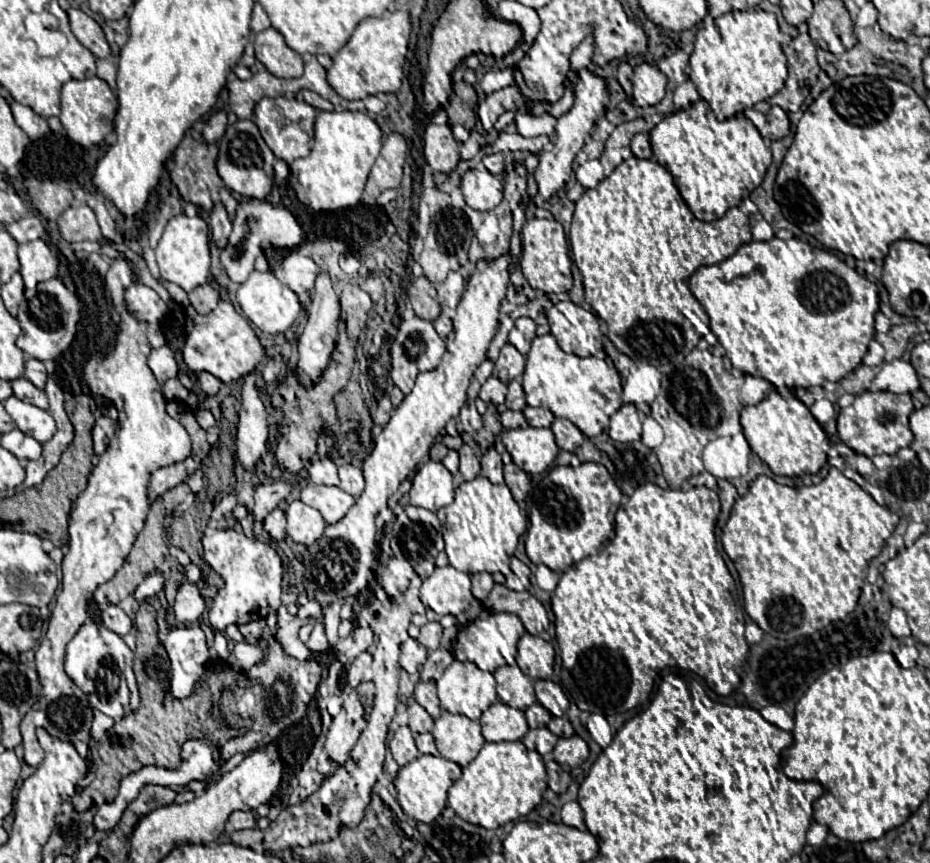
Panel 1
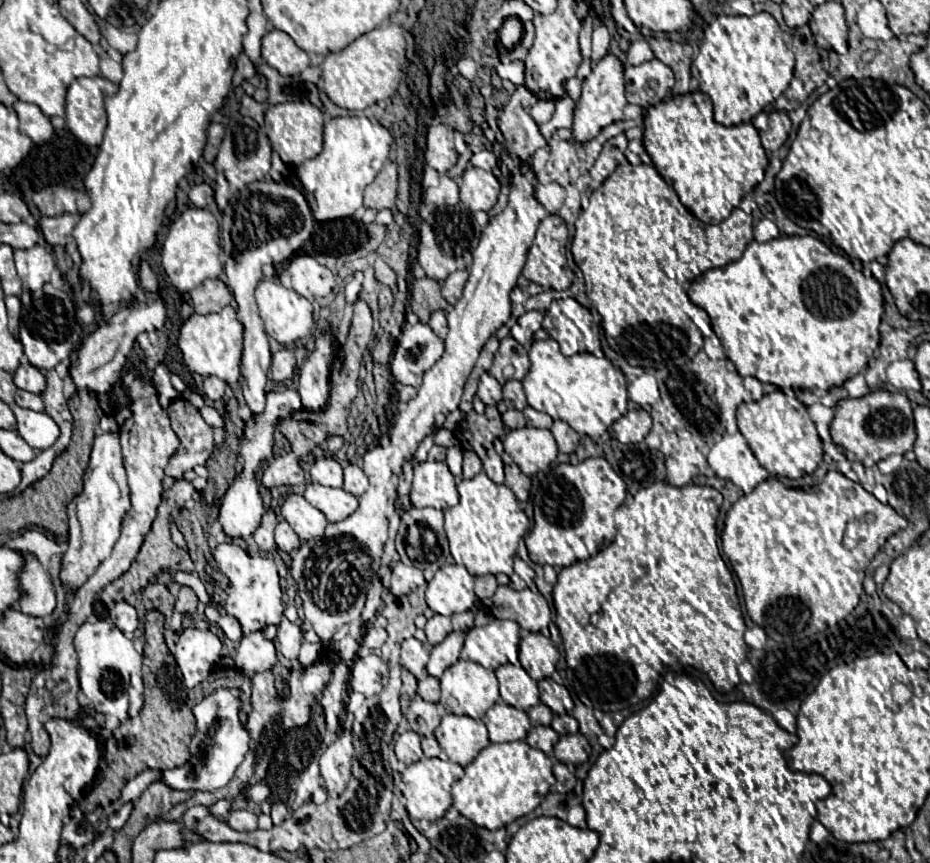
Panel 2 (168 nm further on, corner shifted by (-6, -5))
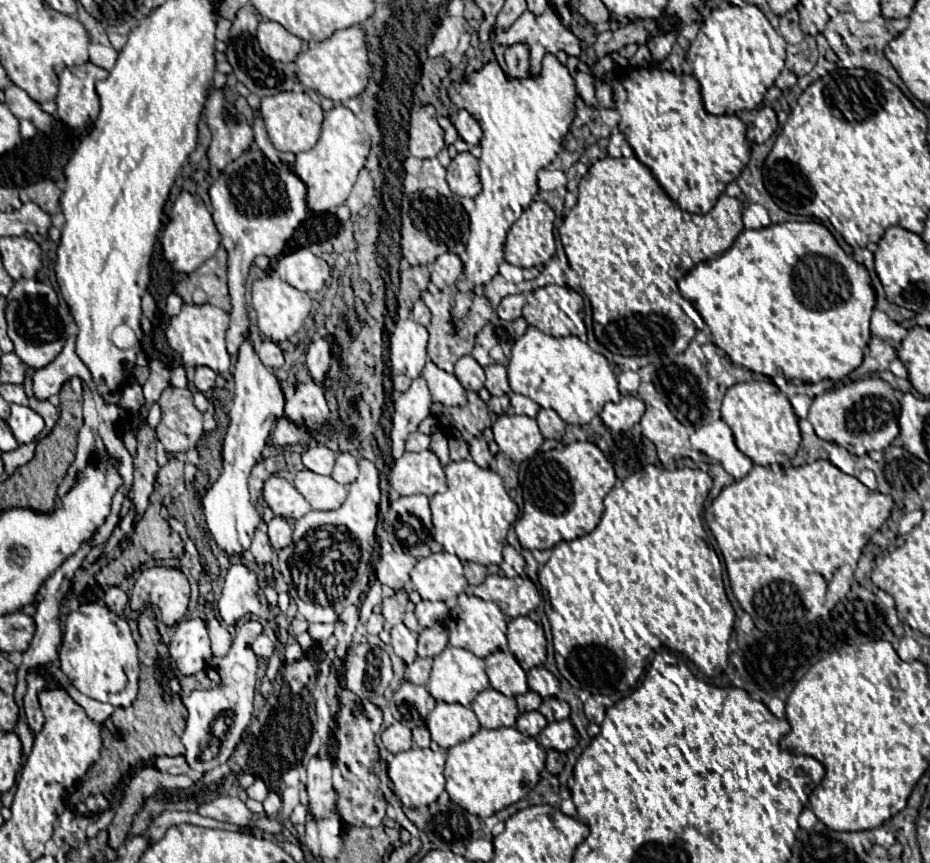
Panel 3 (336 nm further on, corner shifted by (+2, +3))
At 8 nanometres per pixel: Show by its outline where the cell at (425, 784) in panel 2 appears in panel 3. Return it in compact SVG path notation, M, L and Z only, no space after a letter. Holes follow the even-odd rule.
M415 747L415 749L403 751L403 753L391 753L387 749L380 749L380 764L386 768L386 771L380 771L381 786L385 785L392 789L392 792L401 799L401 803L405 807L431 805L445 791L445 779L443 779L445 753L443 751L431 751L431 749ZM388 764L389 778L387 777Z

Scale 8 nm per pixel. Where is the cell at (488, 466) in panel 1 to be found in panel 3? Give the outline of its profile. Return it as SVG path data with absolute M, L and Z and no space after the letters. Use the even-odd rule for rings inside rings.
M475 437L475 439L469 443L469 451L471 451L473 461L475 461L479 467L489 469L489 463L491 463L493 455L489 453L489 447L487 447L487 441L485 441L485 439L477 439L477 437Z

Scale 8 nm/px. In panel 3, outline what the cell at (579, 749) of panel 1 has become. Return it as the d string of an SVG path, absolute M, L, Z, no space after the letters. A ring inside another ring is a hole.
M569 719L565 721L553 721L549 723L541 733L539 733L539 743L545 747L545 749L555 749L555 751L569 751L577 745L579 741L579 733L577 729L573 727L573 723Z

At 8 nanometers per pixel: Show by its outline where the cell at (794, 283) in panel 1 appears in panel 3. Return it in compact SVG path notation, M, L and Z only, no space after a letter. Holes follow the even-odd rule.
M795 221L795 223L779 223L779 225L769 225L757 231L745 229L739 233L739 237L735 239L735 243L731 245L731 249L727 249L723 255L709 259L709 261L701 261L697 263L681 281L679 281L679 291L681 295L699 311L699 315L703 315L703 321L707 323L707 327L711 329L711 335L715 339L715 345L719 349L723 349L729 359L735 365L741 365L753 373L763 373L771 379L775 377L785 377L785 379L801 379L805 383L819 383L823 379L841 379L845 375L849 375L853 369L857 369L863 361L863 349L867 347L871 338L870 319L875 307L875 291L871 287L871 277L867 273L867 269L863 265L859 265L853 257L849 257L839 243L835 241L835 237L829 233L827 227L823 227L821 223L815 221Z

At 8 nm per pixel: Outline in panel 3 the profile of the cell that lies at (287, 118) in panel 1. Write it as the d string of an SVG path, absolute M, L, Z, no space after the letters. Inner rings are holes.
M281 91L279 95L261 99L261 117L269 141L273 143L275 149L301 153L301 151L309 151L317 143L321 133L321 123L323 123L323 109L303 91Z

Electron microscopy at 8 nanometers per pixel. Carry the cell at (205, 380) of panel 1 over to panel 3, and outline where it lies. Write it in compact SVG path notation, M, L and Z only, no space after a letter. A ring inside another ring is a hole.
M197 367L193 381L195 381L195 387L201 393L207 393L207 391L211 391L215 387L215 377L217 377L217 373L213 369L209 369L209 367Z

